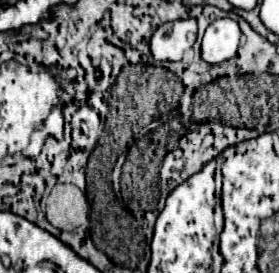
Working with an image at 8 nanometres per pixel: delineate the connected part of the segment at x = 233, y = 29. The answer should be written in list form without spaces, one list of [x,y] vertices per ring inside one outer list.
[[[218,18],[206,28],[202,40],[202,58],[210,64],[218,64],[236,54],[240,44],[240,26],[234,18]]]

